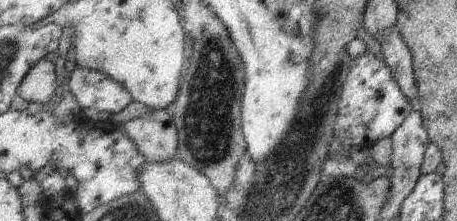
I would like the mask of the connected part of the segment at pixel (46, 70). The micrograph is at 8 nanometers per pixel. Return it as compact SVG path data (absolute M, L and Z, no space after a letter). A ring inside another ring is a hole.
M43 59L35 65L26 76L21 88L21 96L30 102L50 106L51 96L57 92L60 86L59 76L57 76L57 66L49 59Z

